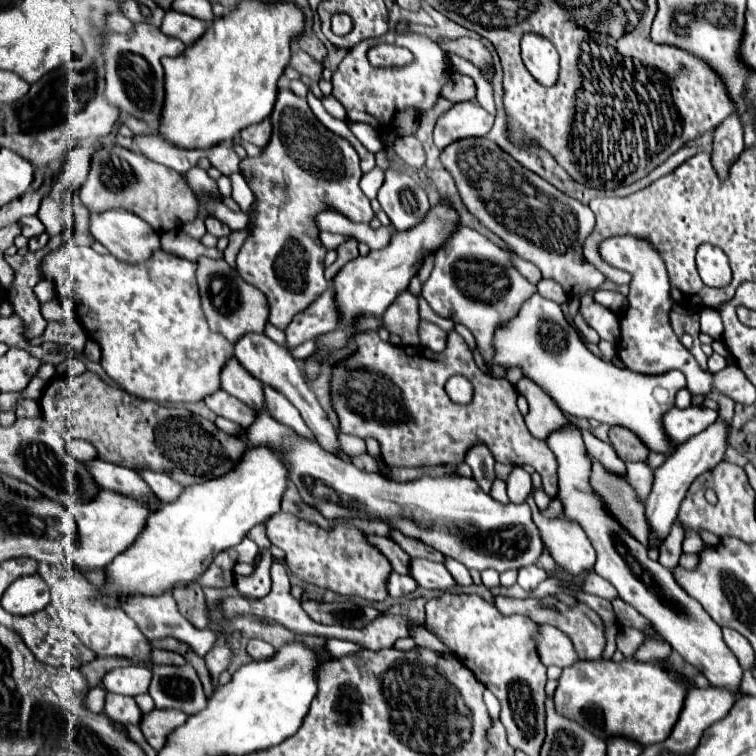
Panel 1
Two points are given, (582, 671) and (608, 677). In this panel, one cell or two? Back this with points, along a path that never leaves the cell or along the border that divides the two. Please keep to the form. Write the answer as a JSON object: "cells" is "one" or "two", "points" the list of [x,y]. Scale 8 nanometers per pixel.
{"cells":"one","points":[[589,668]]}

